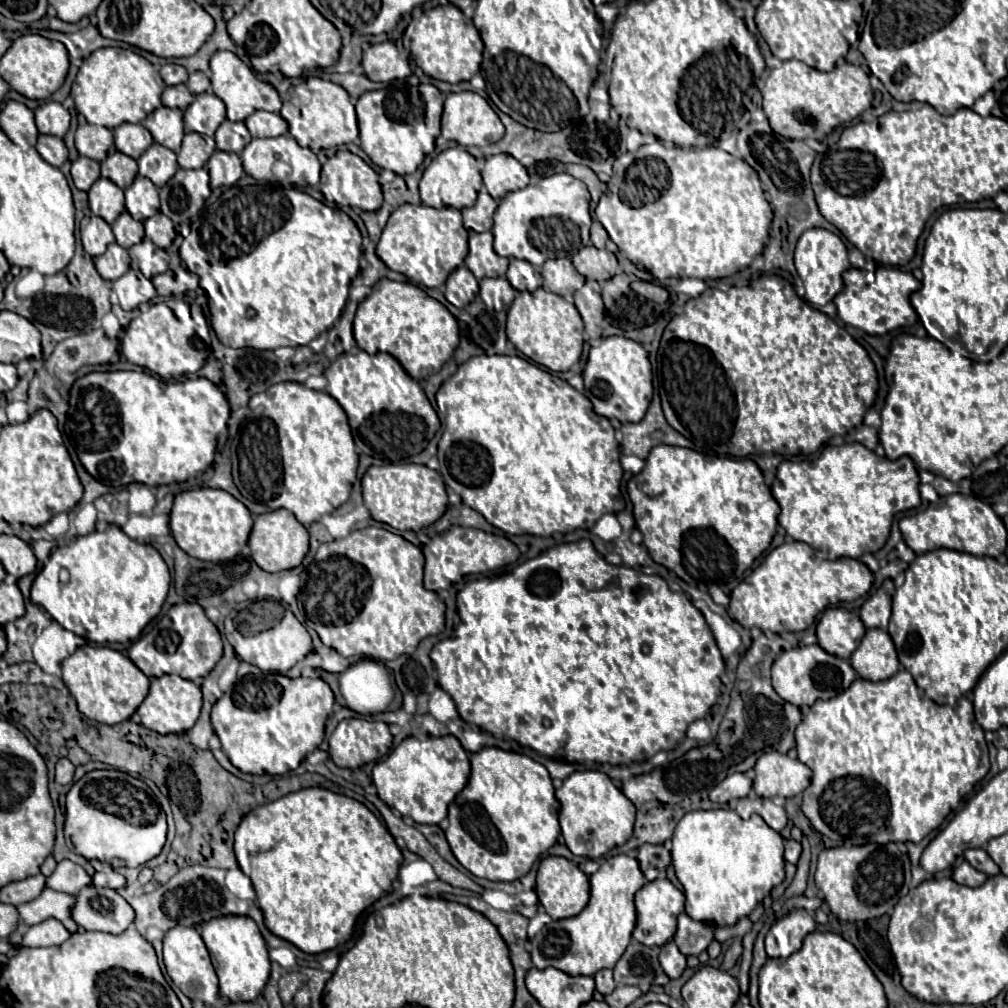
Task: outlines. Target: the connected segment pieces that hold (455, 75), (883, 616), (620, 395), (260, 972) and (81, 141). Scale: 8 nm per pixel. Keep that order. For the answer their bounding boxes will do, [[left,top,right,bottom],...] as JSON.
[[403,5,484,83],[860,579,894,629],[584,337,652,423],[200,915,270,1001],[76,123,114,161]]

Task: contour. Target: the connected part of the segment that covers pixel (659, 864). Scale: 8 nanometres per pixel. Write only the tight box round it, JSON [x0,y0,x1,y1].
[636,843,670,881]

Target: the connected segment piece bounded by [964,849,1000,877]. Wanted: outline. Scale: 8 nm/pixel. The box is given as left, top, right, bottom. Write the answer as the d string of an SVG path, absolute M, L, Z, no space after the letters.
M968 849L968 851L964 853L964 857L966 857L966 861L968 861L974 869L986 873L988 877L1000 875L1000 867L990 859L990 855L988 855L984 849Z

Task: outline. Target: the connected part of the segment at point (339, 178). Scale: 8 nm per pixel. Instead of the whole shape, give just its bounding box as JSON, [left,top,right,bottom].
[320,151,382,211]

